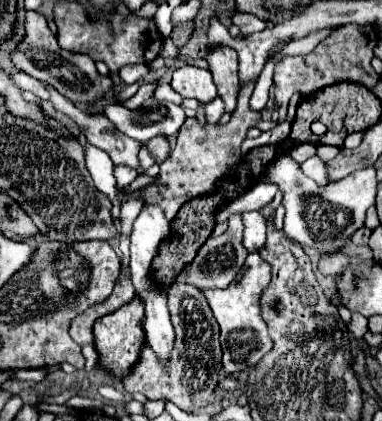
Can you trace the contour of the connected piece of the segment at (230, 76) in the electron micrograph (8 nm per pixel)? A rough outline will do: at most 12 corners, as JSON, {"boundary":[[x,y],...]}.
{"boundary":[[216,47],[206,59],[226,103],[236,111],[240,91],[238,55],[232,47]]}

